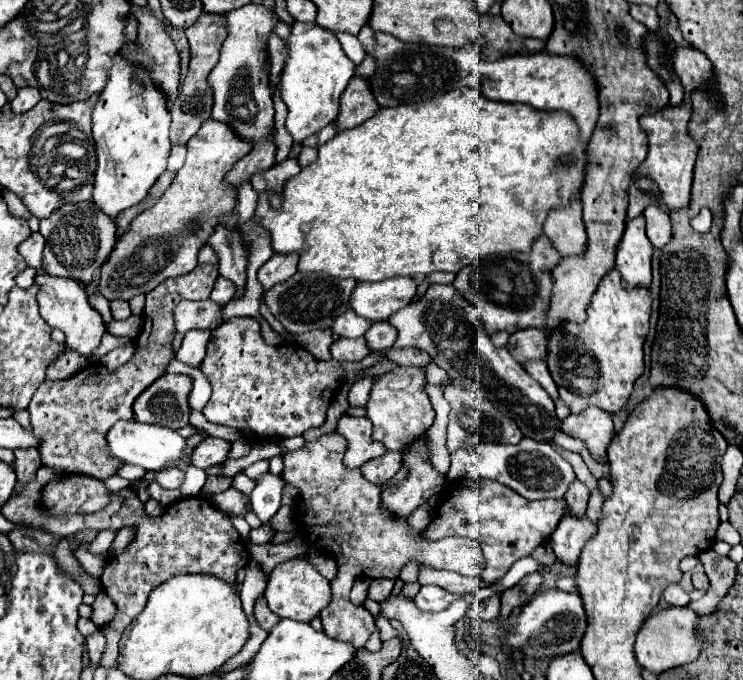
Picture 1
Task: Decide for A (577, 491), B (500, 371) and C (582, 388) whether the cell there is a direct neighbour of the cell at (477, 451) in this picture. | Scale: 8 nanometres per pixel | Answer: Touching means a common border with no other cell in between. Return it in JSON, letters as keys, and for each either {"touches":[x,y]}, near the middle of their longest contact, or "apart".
{"A":{"touches":[567,487]},"B":{"touches":[536,441]},"C":"apart"}

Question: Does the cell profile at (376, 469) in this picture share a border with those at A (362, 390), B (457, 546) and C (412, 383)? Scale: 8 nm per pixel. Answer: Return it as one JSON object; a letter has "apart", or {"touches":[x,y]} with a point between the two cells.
{"A":"apart","B":{"touches":[369,480]},"C":{"touches":[394,450]}}

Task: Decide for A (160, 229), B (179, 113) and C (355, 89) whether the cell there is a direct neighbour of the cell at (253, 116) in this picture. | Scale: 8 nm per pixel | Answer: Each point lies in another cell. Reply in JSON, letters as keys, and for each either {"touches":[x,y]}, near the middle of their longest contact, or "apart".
{"A":{"touches":[232,130]},"B":{"touches":[216,64]},"C":"apart"}

